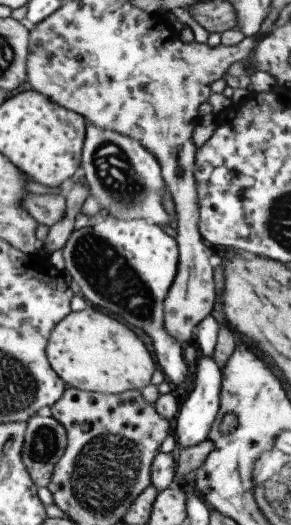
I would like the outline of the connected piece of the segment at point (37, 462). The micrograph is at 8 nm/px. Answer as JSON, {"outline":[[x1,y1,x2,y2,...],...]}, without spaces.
{"outline":[[33,415,27,421,21,446,21,464,35,487,45,488,66,448,66,433,53,417]]}

